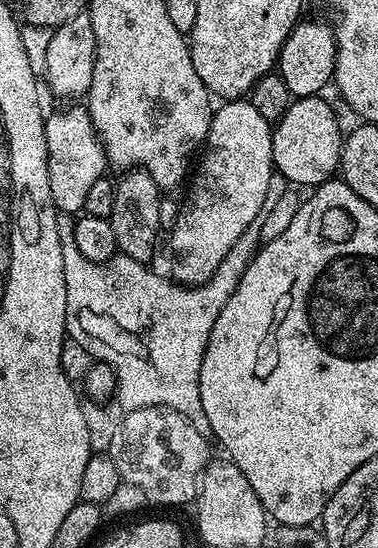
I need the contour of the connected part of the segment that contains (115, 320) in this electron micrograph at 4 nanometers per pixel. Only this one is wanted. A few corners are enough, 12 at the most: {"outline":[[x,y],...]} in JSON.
{"outline":[[60,215],[66,335],[210,433],[200,363],[260,248],[232,244],[202,285],[88,259]]}

